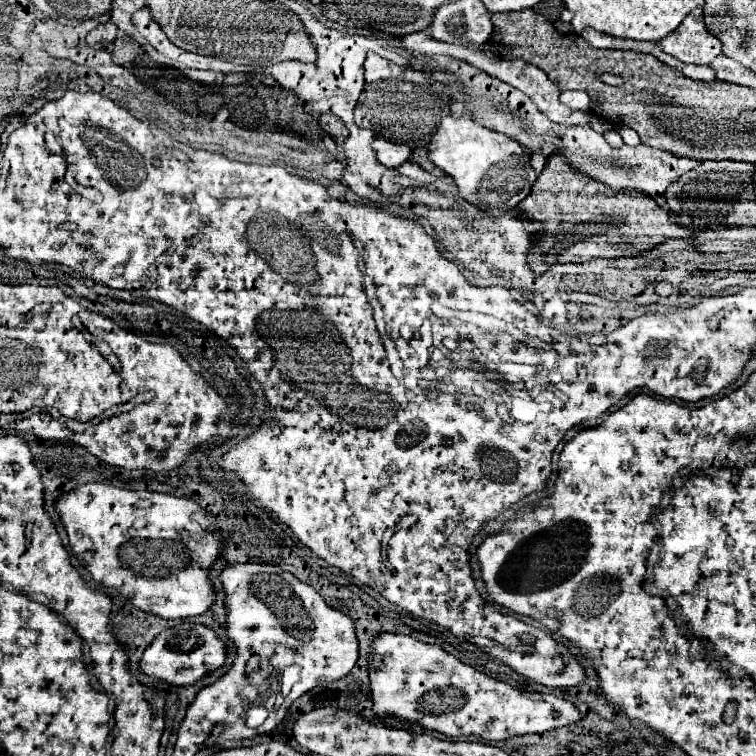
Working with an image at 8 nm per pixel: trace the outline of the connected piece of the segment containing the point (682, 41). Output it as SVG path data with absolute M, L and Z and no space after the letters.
M702 8L692 10L672 34L664 36L660 48L676 60L692 64L710 64L722 52L720 40L704 26Z

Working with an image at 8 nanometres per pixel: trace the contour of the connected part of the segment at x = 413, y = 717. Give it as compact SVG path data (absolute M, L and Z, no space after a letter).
M380 634L374 642L374 654L386 654L382 668L370 668L370 694L376 716L394 714L444 736L478 736L482 740L542 734L584 718L580 710L564 698L554 694L544 698L538 692L522 692L462 664L440 646L424 644L412 636Z

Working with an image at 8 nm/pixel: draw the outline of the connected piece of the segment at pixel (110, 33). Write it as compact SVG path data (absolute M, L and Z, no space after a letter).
M100 24L86 36L86 42L96 50L104 50L104 48L110 48L116 34L118 34L118 30L114 24Z

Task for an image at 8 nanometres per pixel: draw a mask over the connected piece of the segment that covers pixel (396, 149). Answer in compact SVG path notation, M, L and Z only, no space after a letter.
M376 138L372 142L372 148L378 156L378 160L388 166L388 168L396 168L404 162L408 162L410 158L410 150L406 146L400 146L400 144L394 144L394 142L388 142L384 138Z

